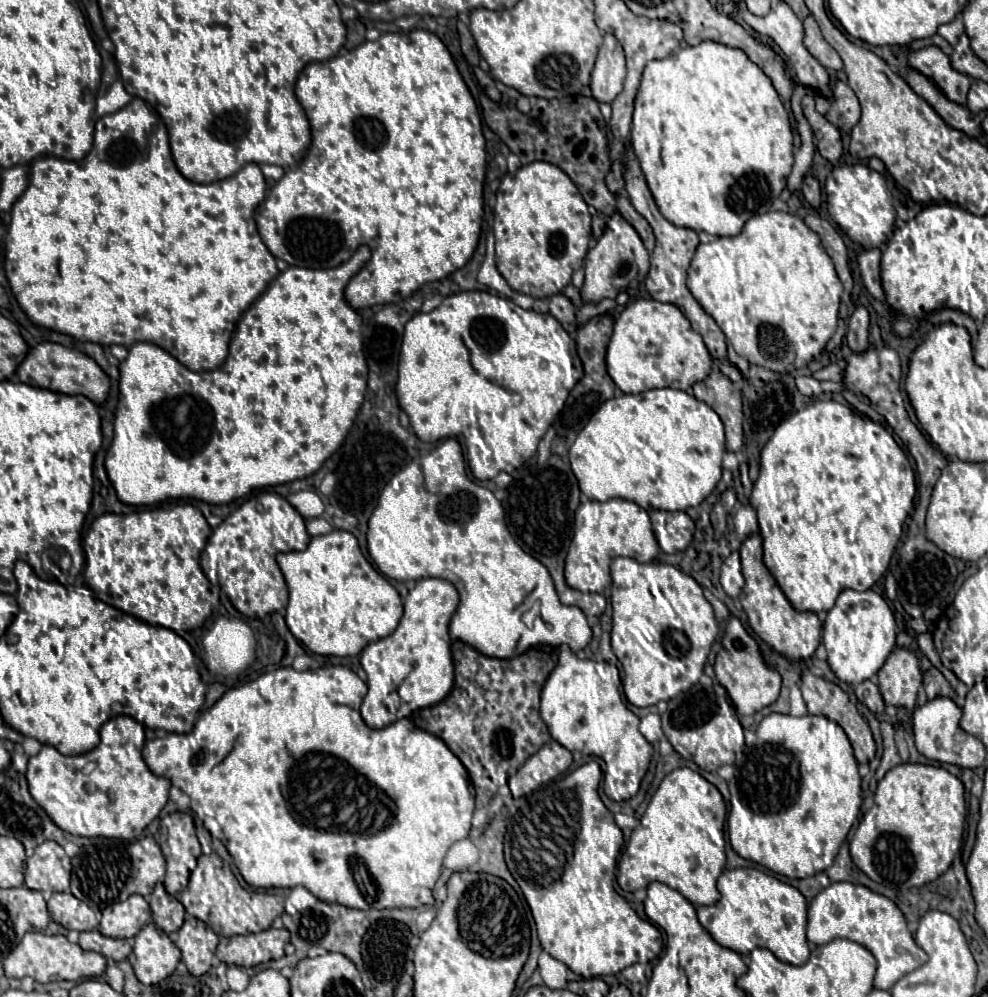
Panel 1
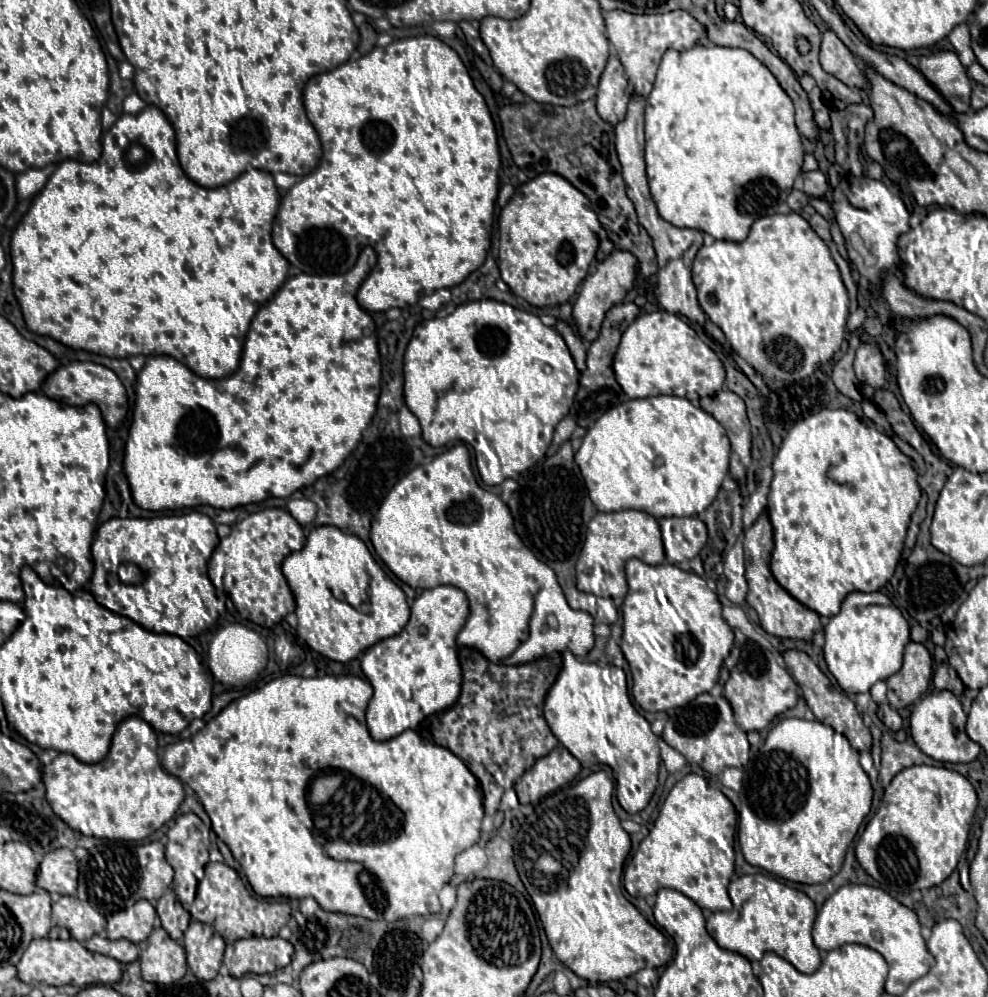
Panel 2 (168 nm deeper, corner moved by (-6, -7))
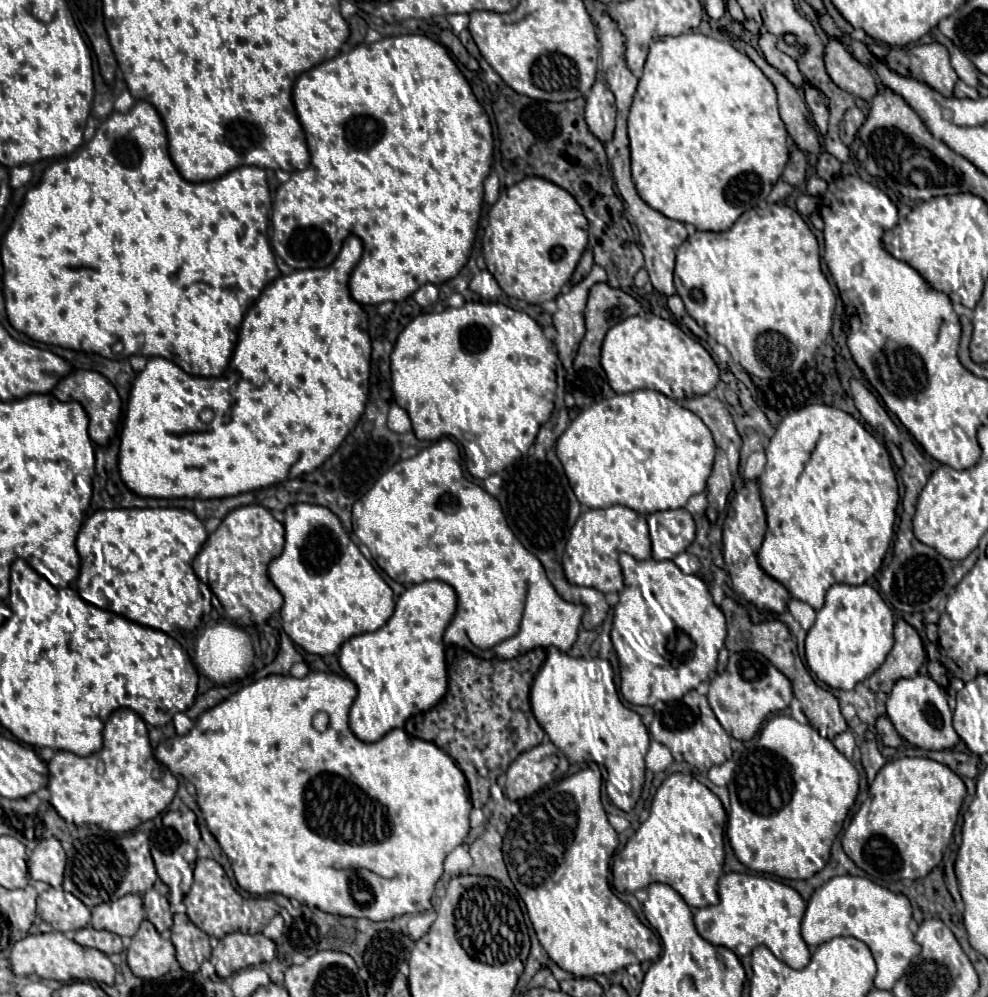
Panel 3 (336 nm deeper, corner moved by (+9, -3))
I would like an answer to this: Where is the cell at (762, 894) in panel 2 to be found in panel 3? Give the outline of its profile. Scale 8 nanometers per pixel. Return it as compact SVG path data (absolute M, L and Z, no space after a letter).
M726 873L718 881L720 903L694 913L694 925L702 939L712 945L732 949L738 957L750 955L758 945L768 947L780 961L792 969L804 969L810 963L810 951L800 935L800 921L806 911L806 901L792 887L762 875Z

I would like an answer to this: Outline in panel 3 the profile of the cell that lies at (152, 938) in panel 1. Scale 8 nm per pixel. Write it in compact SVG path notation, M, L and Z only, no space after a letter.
M142 921L128 947L128 967L136 977L158 979L170 971L176 959L174 953L172 941L162 939L150 921Z

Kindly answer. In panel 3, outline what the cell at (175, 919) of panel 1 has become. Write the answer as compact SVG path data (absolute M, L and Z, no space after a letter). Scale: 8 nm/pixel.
M157 879L156 883L144 893L144 909L148 913L148 921L156 927L158 933L166 933L173 925L173 914L169 909L168 887Z

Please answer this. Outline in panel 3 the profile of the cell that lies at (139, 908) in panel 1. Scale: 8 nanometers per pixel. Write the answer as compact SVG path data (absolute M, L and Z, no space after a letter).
M124 895L114 903L102 903L92 909L92 927L132 937L145 919L143 902L138 895Z

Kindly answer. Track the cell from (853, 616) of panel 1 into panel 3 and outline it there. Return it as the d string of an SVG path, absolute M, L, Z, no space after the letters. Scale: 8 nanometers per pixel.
M832 585L826 593L824 607L818 611L816 623L812 625L806 637L808 667L822 683L826 683L832 689L854 689L856 683L870 677L884 663L894 643L892 629L894 629L894 615L876 589L872 589L870 585L858 585L858 587Z

